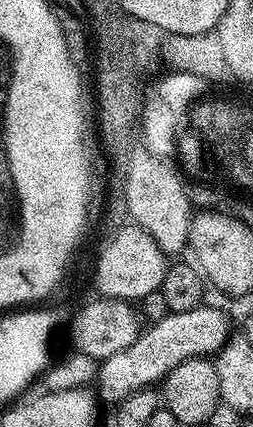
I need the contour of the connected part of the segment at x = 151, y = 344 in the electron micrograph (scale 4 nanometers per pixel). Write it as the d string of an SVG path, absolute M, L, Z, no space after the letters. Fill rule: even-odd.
M202 304L196 306L195 308L191 308L191 312L170 312L165 317L156 319L150 325L153 326L150 330L149 327L142 329L141 335L135 340L135 344L130 344L127 348L123 348L123 352L115 352L110 358L104 359L99 366L100 401L102 403L110 402L110 404L119 403L135 392L156 387L158 384L164 382L165 377L171 371L179 368L179 364L183 364L183 360L209 358L216 355L218 350L222 350L231 337L229 318L223 311L216 310L215 307L209 305Z

